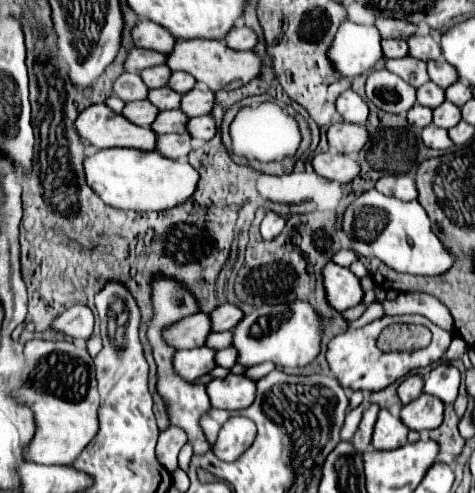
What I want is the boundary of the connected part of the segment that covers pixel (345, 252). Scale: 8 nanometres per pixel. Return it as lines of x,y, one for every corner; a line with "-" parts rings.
339,249
339,251
335,251
335,253
331,255
331,261
337,263
337,265
349,267
349,265
355,261
355,255
353,255
349,249

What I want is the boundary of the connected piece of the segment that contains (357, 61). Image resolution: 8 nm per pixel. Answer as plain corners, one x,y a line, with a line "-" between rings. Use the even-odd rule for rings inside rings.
345,19
327,51
331,67
343,77
357,77
381,59
381,35
373,25
357,25

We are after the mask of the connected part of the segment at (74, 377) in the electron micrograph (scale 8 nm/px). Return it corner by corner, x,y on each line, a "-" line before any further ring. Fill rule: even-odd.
31,339
23,349
23,363
21,367
9,377
9,391
15,401
29,405
33,411
35,433
27,447
17,451
17,457
31,463
41,465
69,465
81,451
87,447
89,439
97,433
97,403
99,391
93,371
93,359
89,357
85,347
77,347
73,341
45,341
45,339

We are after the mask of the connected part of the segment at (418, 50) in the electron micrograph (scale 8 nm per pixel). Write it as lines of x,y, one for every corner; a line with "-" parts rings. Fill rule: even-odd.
411,35
407,39
407,45
409,45
409,55
415,59
429,61
441,57
441,47
431,35

